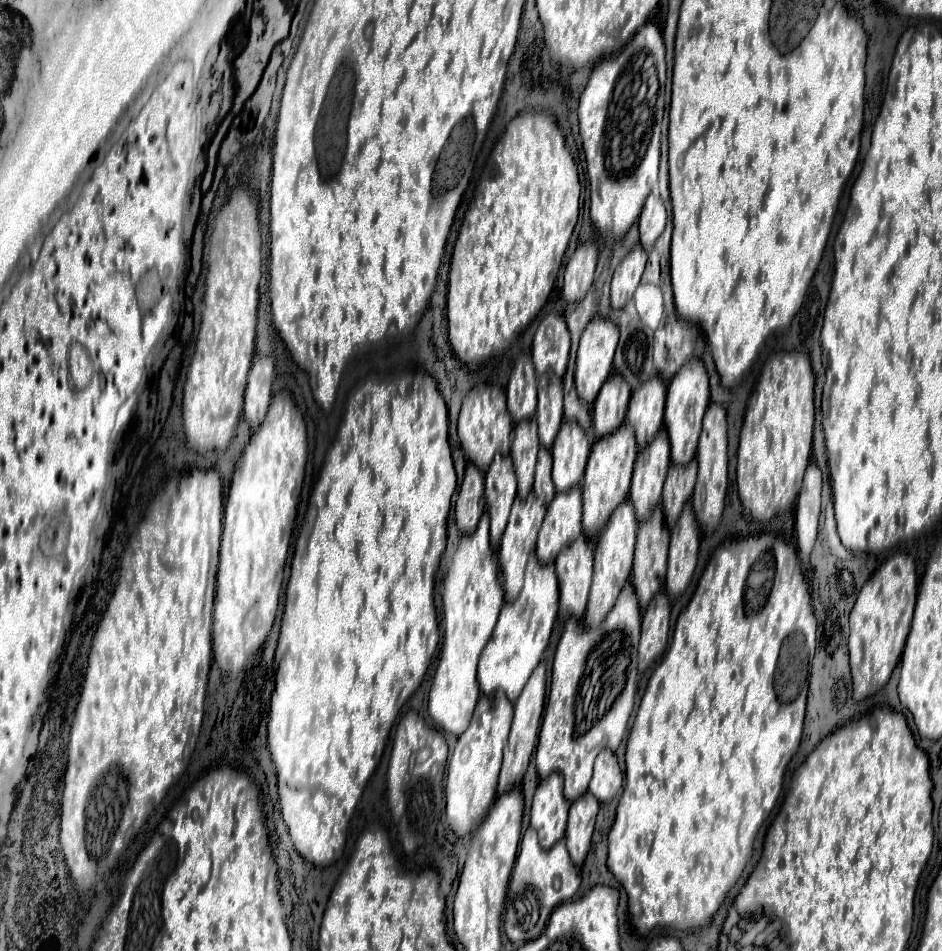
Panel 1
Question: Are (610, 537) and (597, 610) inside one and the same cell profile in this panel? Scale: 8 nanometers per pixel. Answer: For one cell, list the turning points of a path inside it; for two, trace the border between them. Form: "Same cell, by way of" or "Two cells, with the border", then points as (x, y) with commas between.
Same cell, by way of (603, 578)

